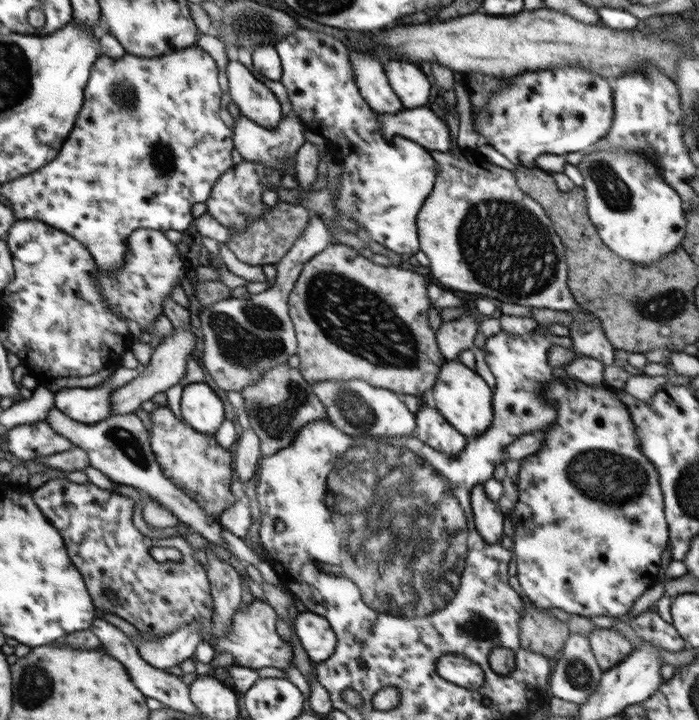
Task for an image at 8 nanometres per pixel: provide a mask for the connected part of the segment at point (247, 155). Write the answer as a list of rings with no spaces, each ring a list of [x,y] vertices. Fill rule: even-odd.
[[[292,113],[284,117],[279,122],[279,126],[272,128],[272,130],[261,127],[240,114],[234,119],[233,146],[242,155],[244,161],[262,162],[271,168],[285,168],[287,164],[294,162],[297,150],[305,144],[304,132],[306,129],[308,128],[306,128],[304,121]]]

